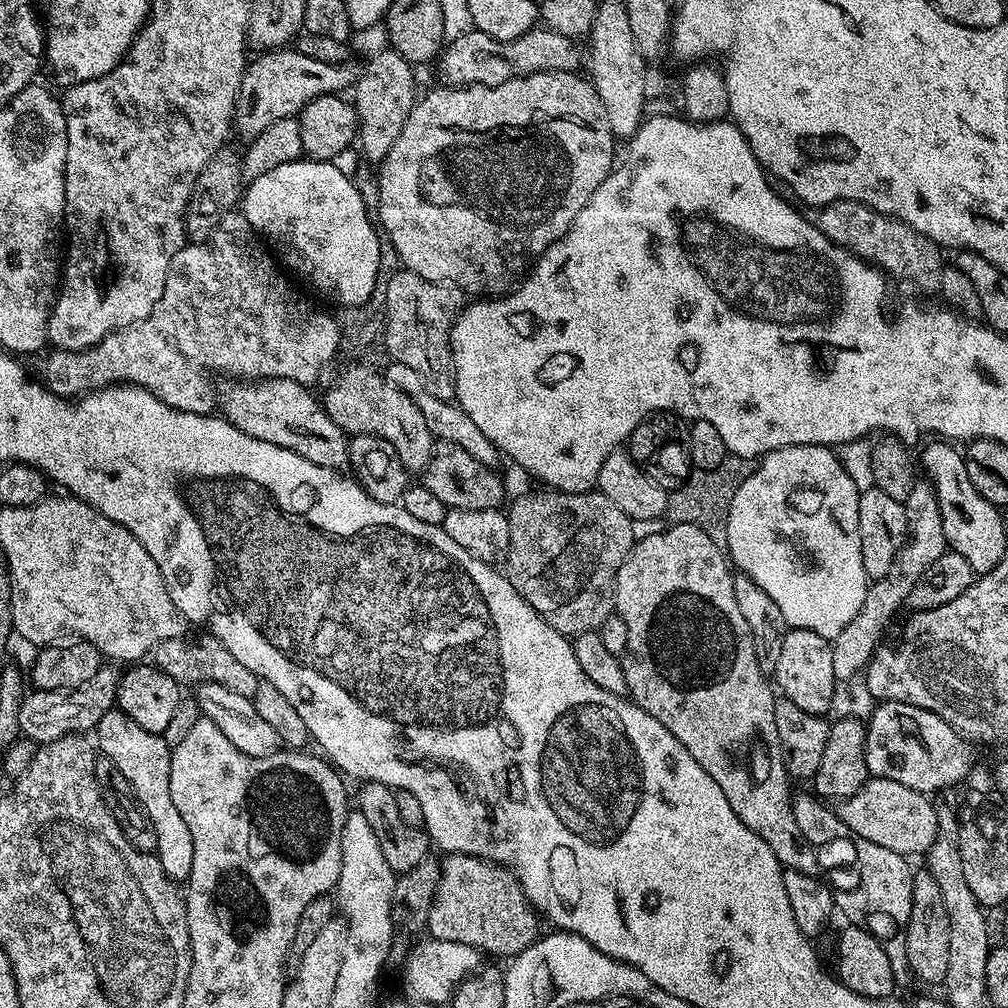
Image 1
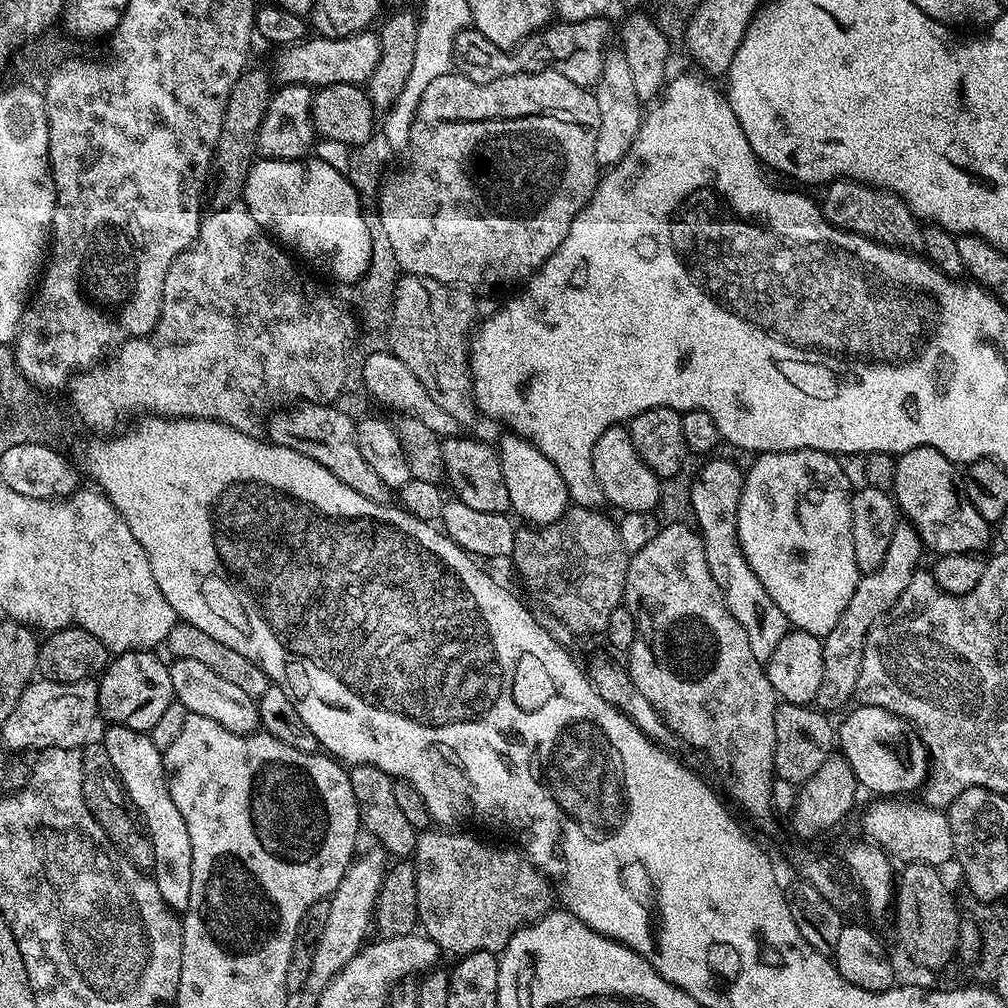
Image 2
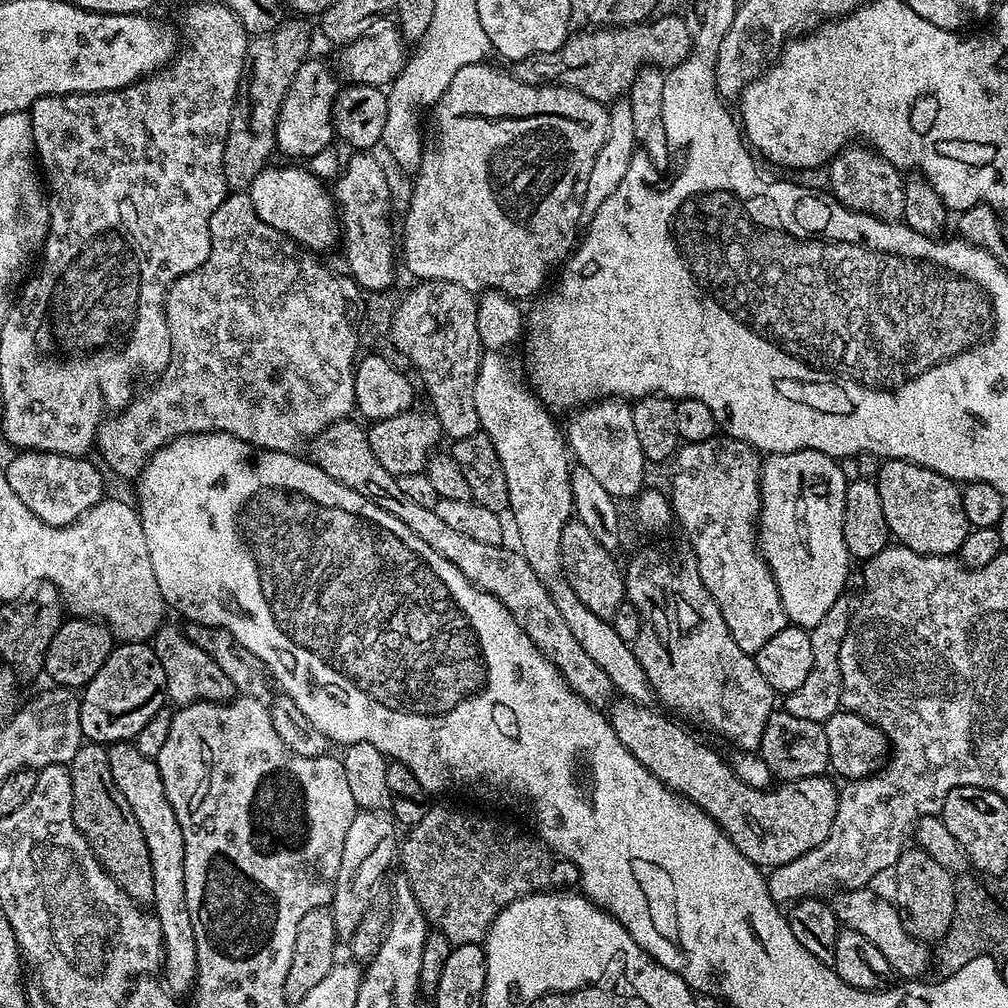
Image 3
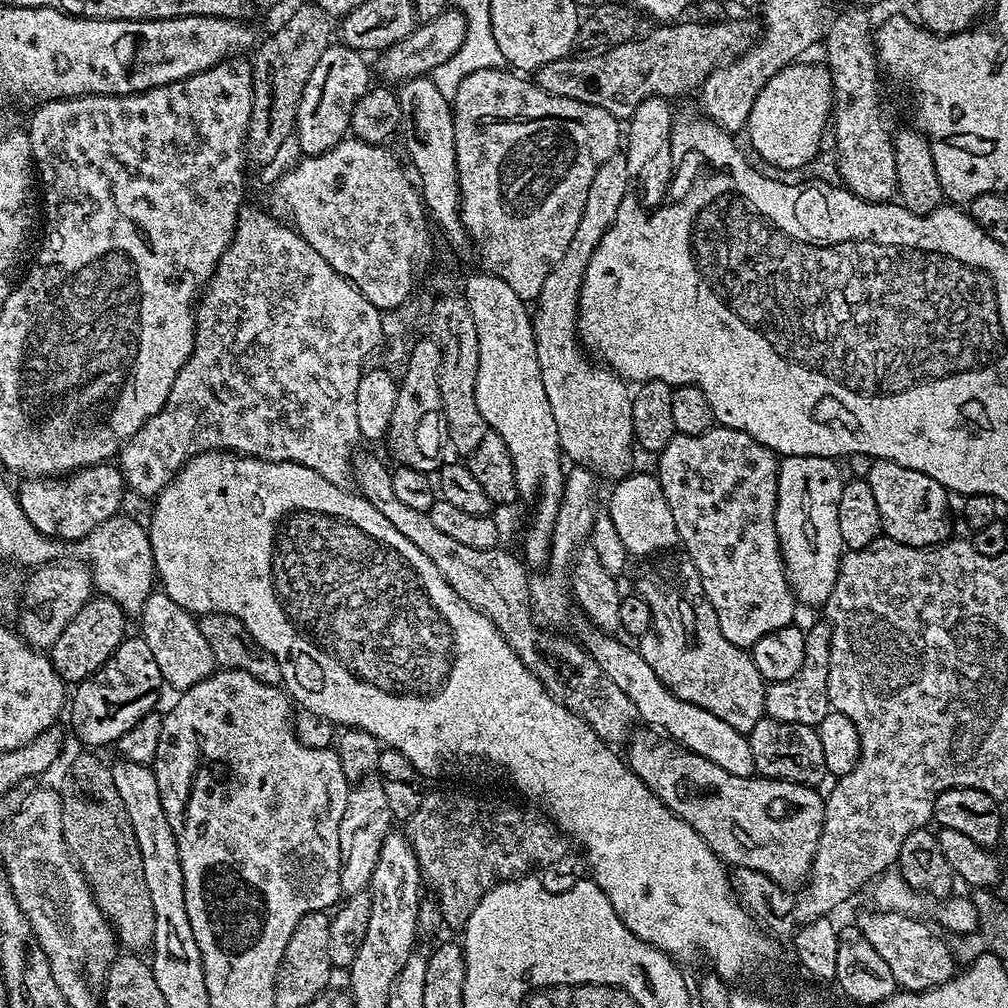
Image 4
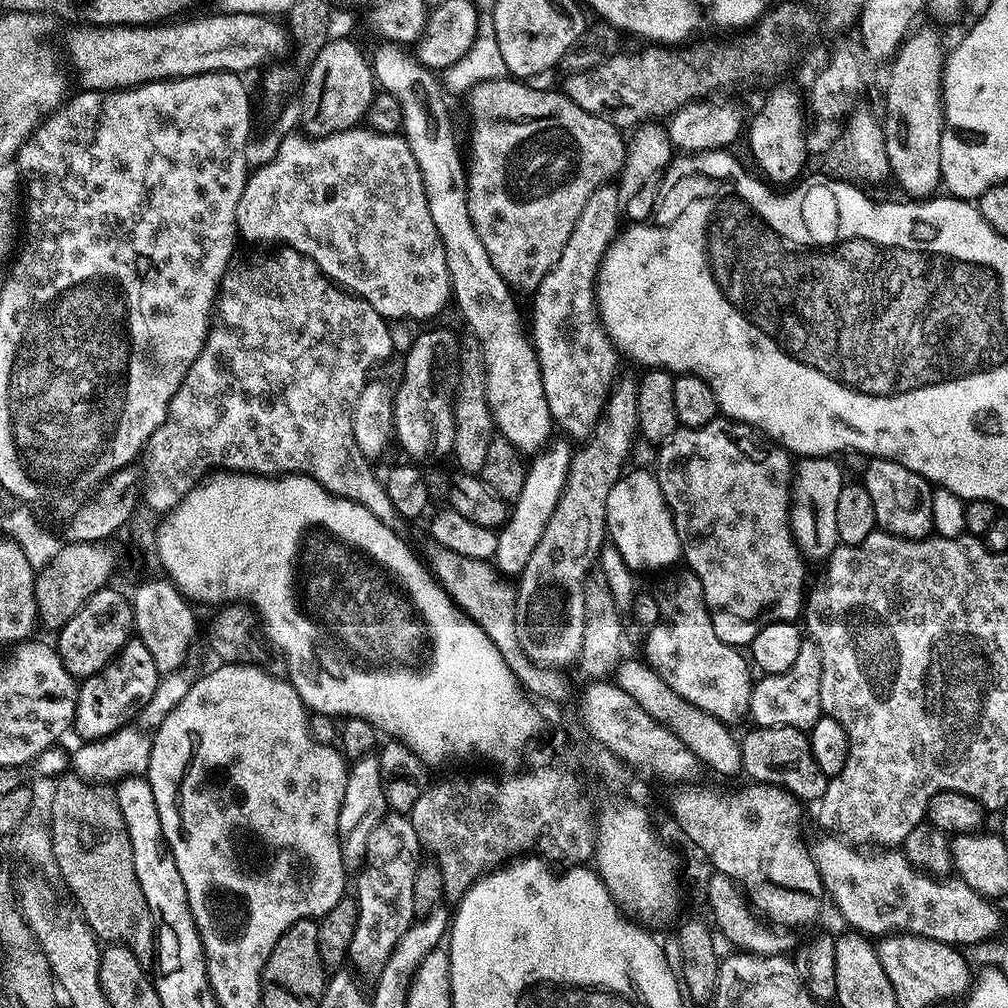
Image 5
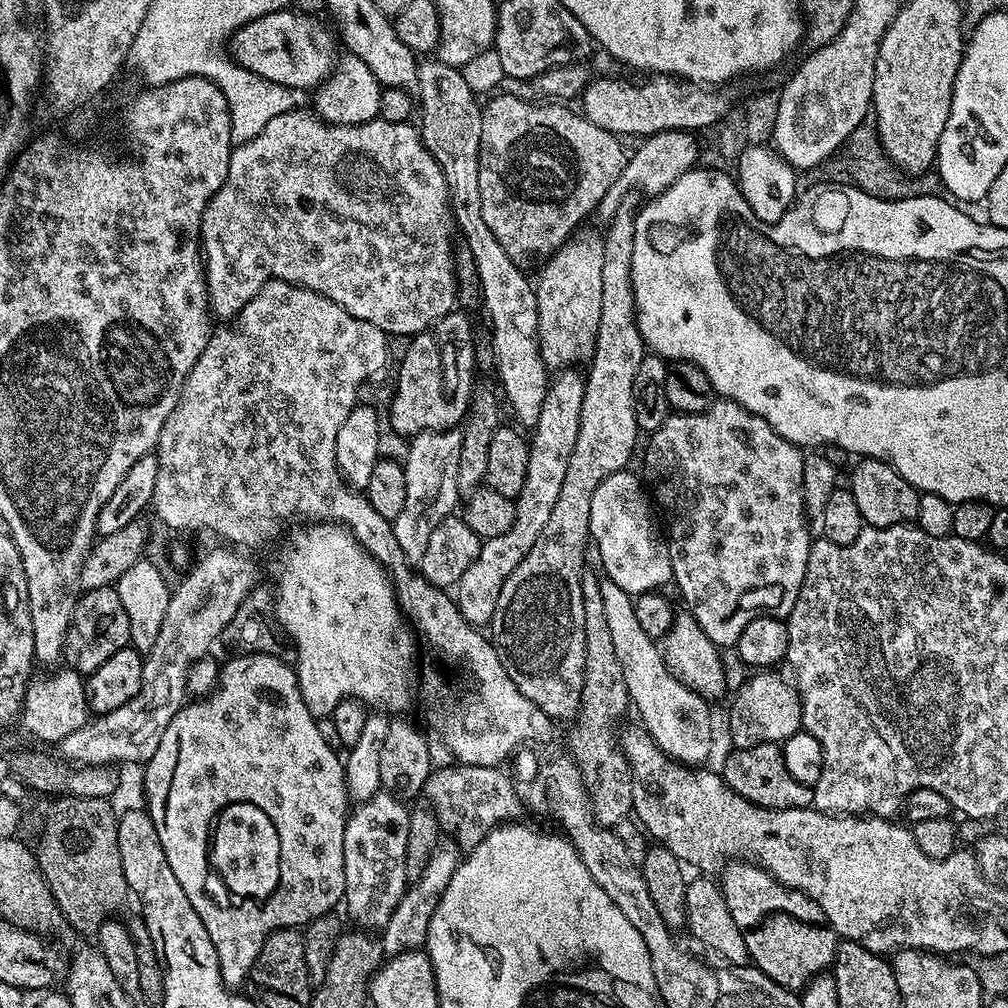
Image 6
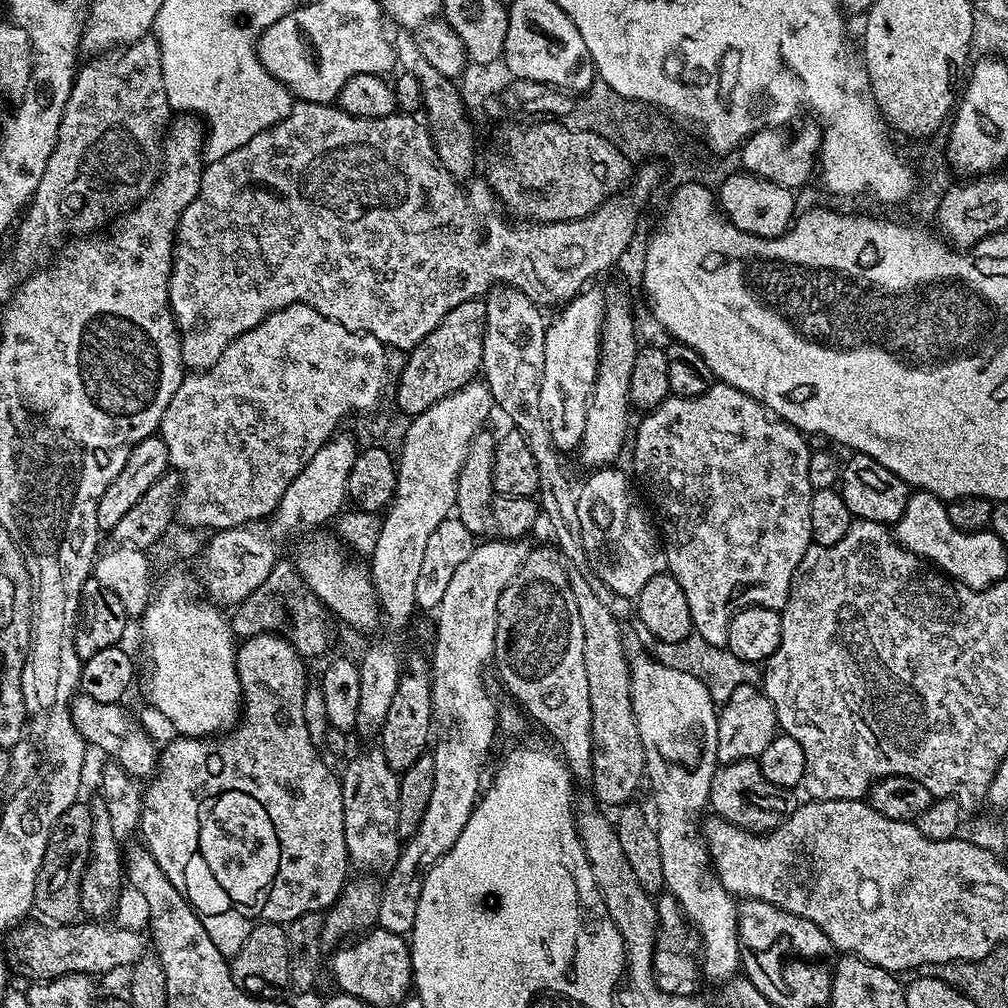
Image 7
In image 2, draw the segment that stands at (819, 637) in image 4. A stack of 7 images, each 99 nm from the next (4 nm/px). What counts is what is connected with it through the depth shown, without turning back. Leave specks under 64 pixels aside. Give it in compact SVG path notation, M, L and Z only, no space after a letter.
M907 522L897 523L894 538L890 538L890 550L886 550L886 558L882 558L882 566L878 570L861 575L858 586L854 590L854 598L850 598L850 606L838 618L834 630L823 637L824 670L822 686L818 690L814 704L819 711L833 714L849 699L855 697L858 686L858 670L862 666L862 650L868 637L868 632L877 620L892 609L894 602L910 586L910 578L921 567L920 555L925 555L926 549L920 536Z

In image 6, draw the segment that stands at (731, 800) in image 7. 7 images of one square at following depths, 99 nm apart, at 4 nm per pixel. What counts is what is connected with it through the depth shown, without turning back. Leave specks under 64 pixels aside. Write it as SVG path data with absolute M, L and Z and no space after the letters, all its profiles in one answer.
M779 743L755 744L749 748L737 748L729 751L724 760L722 775L724 781L742 798L753 800L763 808L807 808L812 803L812 788L798 782L786 770L784 754Z

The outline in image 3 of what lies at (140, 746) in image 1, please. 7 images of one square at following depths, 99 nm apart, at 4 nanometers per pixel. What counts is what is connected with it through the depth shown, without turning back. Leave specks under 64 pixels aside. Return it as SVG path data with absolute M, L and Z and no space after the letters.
M117 742L107 745L110 758L110 774L114 774L114 786L122 790L122 798L130 802L138 826L146 838L150 854L150 870L154 878L154 898L151 907L162 930L164 943L164 963L162 980L168 992L176 998L187 997L196 983L196 943L194 926L190 926L190 910L186 906L186 886L184 885L184 843L178 818L166 798L162 786L162 774L155 759L144 757L132 742Z

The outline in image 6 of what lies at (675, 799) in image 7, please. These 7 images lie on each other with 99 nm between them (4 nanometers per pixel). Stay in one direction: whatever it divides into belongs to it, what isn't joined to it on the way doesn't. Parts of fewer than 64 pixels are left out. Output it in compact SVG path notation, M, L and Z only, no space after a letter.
M609 578L601 579L602 606L606 610L606 624L610 626L610 638L614 641L614 652L622 666L622 678L626 678L626 690L629 701L634 705L634 712L640 715L639 723L647 729L654 742L671 759L689 766L700 766L712 752L712 712L708 709L709 701L699 696L672 673L664 660L661 645L638 622L636 602L622 586Z

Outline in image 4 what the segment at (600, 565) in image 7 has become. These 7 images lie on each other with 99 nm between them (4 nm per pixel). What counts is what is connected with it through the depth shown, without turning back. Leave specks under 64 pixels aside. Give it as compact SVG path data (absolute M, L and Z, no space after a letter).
M637 471L629 474L615 485L612 501L606 508L607 515L612 517L614 528L618 530L618 538L622 538L622 546L626 546L629 557L648 556L667 553L678 544L674 514L670 514L670 502L666 502L666 494L662 490L659 479L655 475Z

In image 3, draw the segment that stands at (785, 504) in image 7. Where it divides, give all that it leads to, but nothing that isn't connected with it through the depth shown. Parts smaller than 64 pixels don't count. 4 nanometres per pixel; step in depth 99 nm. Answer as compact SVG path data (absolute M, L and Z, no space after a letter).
M717 434L706 442L681 443L670 464L670 503L675 523L680 523L680 528L684 531L683 539L698 562L698 574L702 574L706 590L710 590L718 610L724 616L726 626L730 630L730 638L734 638L736 645L749 654L762 650L762 646L766 646L766 642L770 642L770 638L774 638L778 630L787 628L790 624L787 614L784 613L782 598L778 594L778 586L774 582L774 574L760 555L758 521L761 463L761 453L751 444L736 440L727 434Z

